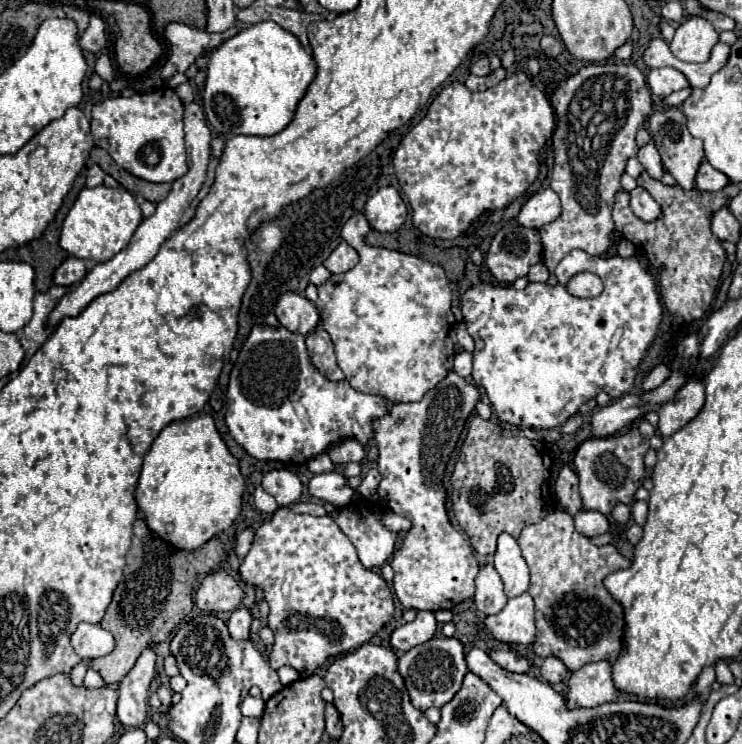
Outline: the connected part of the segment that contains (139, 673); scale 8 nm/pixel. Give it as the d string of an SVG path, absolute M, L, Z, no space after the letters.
M144 648L138 656L134 668L124 676L118 688L118 720L136 728L146 720L146 704L148 704L148 688L156 674L156 652L152 648Z

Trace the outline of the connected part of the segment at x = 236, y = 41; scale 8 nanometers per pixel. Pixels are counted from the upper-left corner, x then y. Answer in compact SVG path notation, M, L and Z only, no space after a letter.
M266 20L252 24L218 46L208 58L202 108L208 126L220 136L274 136L294 118L296 104L314 80L316 62L292 32Z

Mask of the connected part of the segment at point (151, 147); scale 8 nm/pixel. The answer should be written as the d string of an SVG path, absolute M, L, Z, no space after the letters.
M172 88L130 98L110 98L92 108L92 136L118 166L148 182L174 182L188 172L184 146L184 106Z

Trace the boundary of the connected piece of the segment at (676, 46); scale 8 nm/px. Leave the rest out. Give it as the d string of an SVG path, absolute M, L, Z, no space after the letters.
M694 16L676 28L670 50L682 62L706 62L716 42L718 32L714 26L708 20Z

